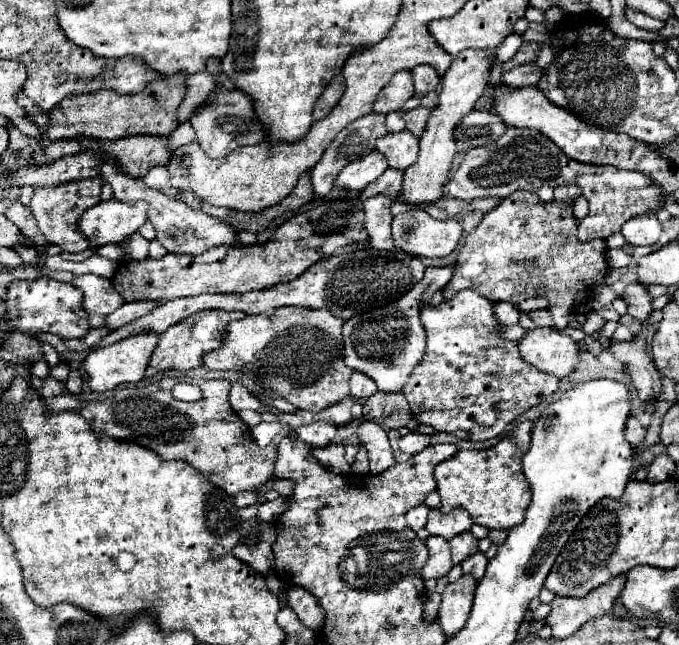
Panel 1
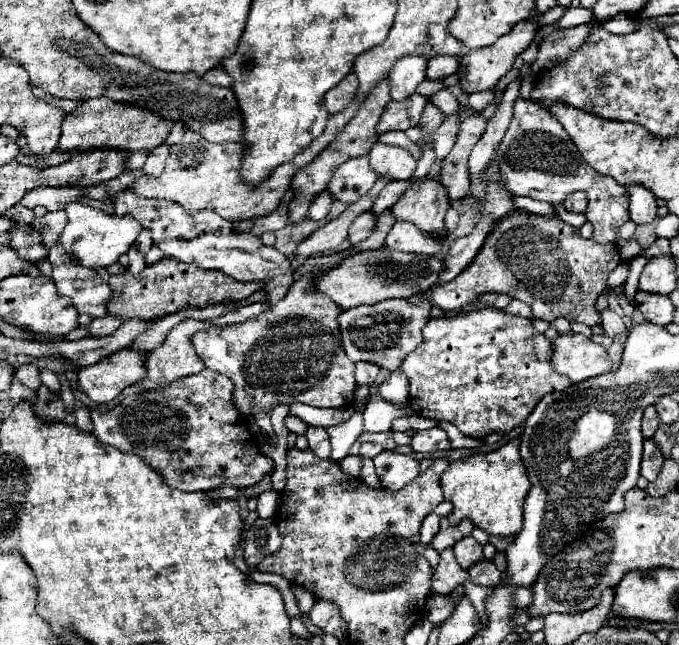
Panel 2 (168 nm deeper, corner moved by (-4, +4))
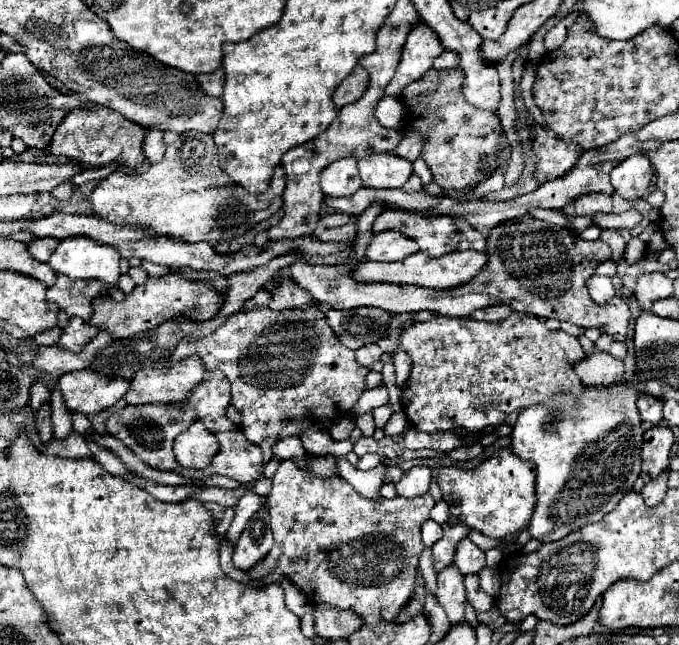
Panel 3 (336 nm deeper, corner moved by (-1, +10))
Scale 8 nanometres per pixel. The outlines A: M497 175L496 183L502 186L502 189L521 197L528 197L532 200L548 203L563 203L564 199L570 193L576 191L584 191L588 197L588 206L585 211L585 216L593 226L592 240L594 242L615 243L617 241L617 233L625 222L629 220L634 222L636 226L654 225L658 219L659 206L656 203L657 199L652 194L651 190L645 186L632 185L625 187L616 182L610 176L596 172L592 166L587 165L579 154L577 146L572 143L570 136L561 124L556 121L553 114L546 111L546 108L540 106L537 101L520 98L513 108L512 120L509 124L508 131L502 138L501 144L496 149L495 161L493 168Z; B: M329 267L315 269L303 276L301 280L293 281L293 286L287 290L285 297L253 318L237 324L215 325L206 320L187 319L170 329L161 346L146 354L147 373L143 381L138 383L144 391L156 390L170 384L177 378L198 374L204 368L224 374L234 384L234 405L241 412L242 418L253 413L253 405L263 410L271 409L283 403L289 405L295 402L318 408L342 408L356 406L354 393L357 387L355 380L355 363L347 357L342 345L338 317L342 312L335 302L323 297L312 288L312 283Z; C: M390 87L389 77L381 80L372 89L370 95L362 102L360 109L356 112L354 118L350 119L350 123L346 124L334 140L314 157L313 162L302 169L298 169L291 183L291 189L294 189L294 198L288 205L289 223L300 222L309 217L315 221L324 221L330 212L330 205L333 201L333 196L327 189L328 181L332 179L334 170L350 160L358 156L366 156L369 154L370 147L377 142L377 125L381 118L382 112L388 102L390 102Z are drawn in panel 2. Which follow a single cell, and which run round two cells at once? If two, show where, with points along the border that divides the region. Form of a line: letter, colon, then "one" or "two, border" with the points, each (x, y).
A: two, border (626, 187), (628, 203), (629, 219)
B: two, border (214, 325), (205, 326), (191, 337), (191, 344), (205, 366)
C: two, border (326, 189), (323, 188), (313, 196), (309, 203), (307, 216)

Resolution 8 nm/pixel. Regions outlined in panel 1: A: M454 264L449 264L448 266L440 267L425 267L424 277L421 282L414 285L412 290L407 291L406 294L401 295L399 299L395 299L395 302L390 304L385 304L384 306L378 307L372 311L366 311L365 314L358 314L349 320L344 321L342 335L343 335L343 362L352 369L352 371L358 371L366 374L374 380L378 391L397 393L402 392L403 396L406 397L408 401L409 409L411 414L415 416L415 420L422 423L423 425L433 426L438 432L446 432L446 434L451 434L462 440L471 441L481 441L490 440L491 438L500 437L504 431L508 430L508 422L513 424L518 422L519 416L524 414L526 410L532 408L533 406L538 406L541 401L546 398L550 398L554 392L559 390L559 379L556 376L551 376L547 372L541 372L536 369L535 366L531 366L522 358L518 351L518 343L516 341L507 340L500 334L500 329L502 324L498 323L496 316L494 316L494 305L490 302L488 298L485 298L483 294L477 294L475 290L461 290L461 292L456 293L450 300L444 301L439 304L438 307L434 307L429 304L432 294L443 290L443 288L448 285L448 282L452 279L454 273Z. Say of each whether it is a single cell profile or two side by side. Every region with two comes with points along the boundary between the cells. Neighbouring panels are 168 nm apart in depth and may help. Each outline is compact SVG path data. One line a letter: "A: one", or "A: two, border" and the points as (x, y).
A: two, border (428, 303), (419, 312), (421, 324), (426, 335), (424, 353), (402, 386), (402, 391)

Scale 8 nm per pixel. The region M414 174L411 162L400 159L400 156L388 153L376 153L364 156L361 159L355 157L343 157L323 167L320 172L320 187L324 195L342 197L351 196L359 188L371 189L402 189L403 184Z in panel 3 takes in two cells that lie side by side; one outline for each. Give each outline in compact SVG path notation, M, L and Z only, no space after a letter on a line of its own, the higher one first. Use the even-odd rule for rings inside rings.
M392 152L364 156L358 159L358 169L362 187L371 189L402 189L414 174L412 163Z
M343 157L323 167L320 172L320 187L324 195L351 196L362 188L358 159Z

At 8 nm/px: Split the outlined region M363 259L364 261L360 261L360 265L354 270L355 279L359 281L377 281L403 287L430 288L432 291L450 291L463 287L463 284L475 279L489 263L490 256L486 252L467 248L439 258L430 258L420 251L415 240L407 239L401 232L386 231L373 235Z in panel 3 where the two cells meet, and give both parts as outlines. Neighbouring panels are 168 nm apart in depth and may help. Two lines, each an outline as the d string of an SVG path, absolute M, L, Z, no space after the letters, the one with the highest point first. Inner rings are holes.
M386 231L373 235L363 259L364 261L395 262L419 251L419 245L415 240L407 239L401 232Z
M470 248L458 250L439 258L430 258L424 252L419 251L395 262L360 261L360 265L354 270L354 276L359 281L377 281L398 284L403 287L430 288L432 291L450 291L470 283L489 261L490 256L486 252Z

